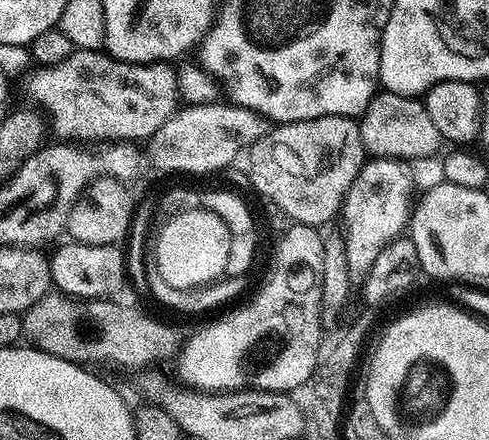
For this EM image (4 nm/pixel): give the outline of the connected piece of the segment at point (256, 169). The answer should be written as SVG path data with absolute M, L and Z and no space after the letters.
M326 115L309 121L272 126L267 134L262 135L246 152L246 159L252 185L273 206L280 207L288 215L288 220L319 229L322 228L322 223L329 222L334 215L336 218L340 212L352 181L364 165L365 152L359 124L354 118L345 115Z

